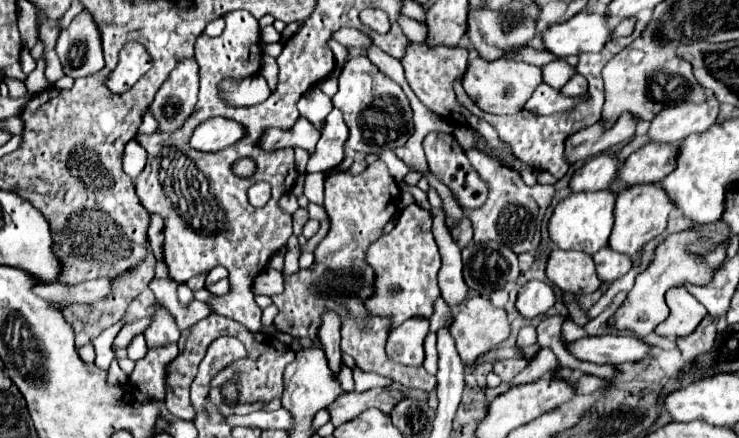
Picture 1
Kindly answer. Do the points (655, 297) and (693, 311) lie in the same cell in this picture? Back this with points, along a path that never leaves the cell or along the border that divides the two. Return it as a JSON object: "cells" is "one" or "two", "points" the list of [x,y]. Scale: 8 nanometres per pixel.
{"cells":"two","points":[[655,331],[657,326],[663,320],[666,320],[670,314],[665,294],[671,288],[685,286]]}

